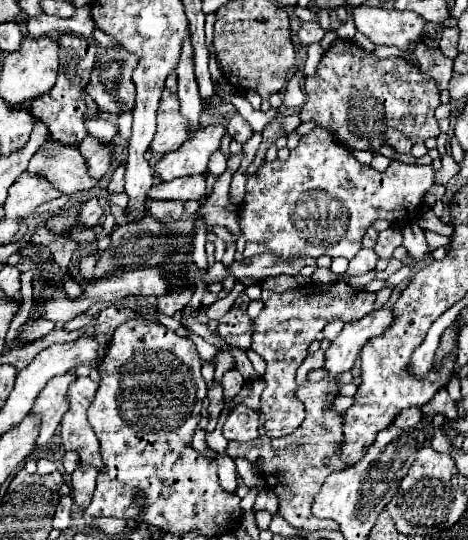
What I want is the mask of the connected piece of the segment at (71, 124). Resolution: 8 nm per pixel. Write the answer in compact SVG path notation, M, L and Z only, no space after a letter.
M61 34L59 42L71 42L71 44L63 46L63 64L59 66L57 82L47 94L43 94L43 96L35 98L35 102L31 102L31 114L47 124L51 136L57 142L61 142L65 146L77 146L79 142L83 142L83 138L87 138L85 120L97 118L97 104L85 92L85 86L89 82L89 76L91 76L91 70L95 64L97 46L93 42L89 42L89 38L83 38L77 34Z

